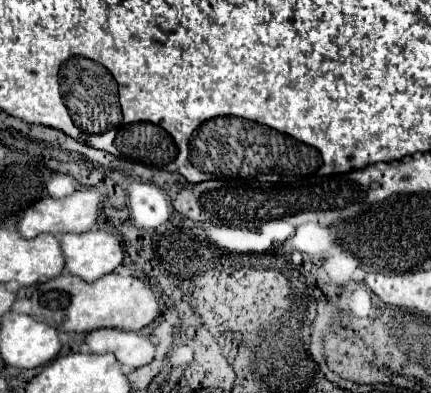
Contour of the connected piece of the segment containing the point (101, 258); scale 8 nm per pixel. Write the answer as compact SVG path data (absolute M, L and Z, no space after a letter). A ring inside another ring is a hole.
M105 230L63 234L59 242L65 254L67 272L83 280L97 280L111 274L123 262L121 242Z

